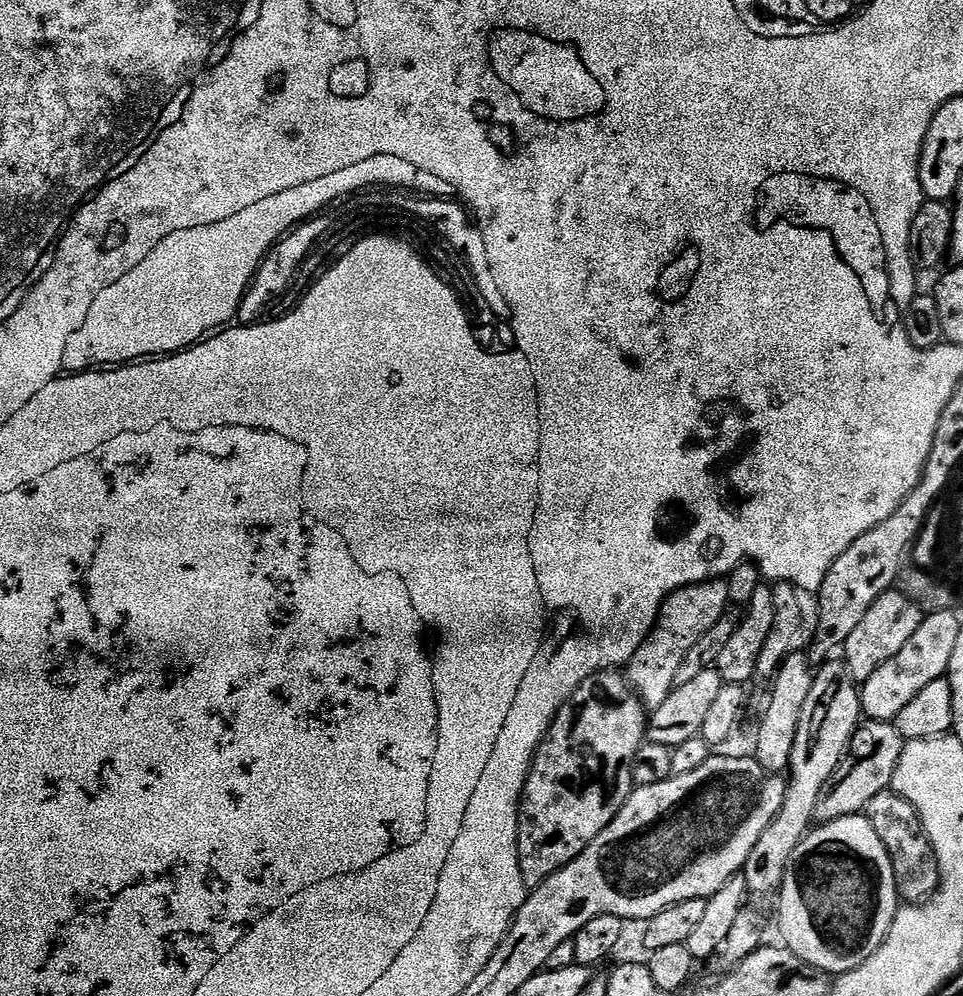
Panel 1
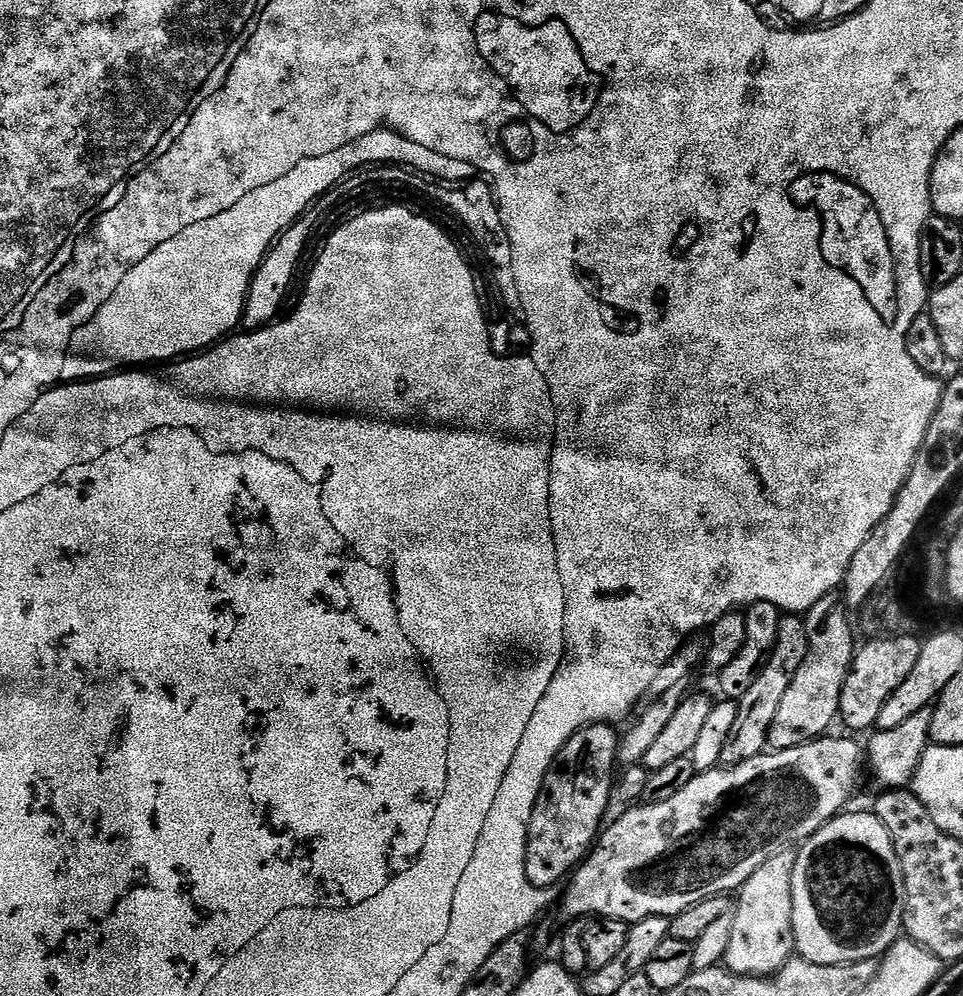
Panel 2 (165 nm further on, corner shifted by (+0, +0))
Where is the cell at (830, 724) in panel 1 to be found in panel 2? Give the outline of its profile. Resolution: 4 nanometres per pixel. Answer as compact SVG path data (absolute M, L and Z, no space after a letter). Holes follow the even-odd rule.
M776 862L763 864L738 890L740 905L735 905L732 917L732 944L728 948L726 967L729 972L771 976L793 955L796 939L792 933L792 873L787 867L779 868Z

